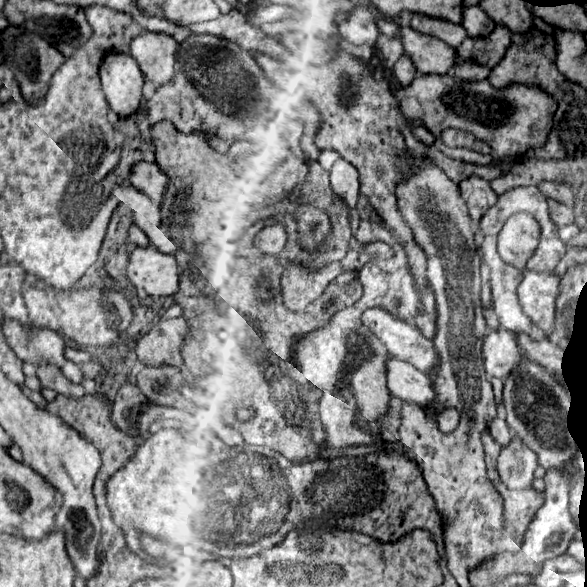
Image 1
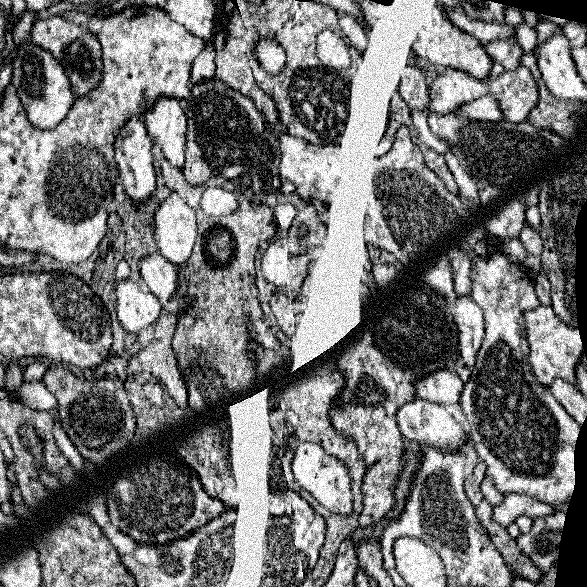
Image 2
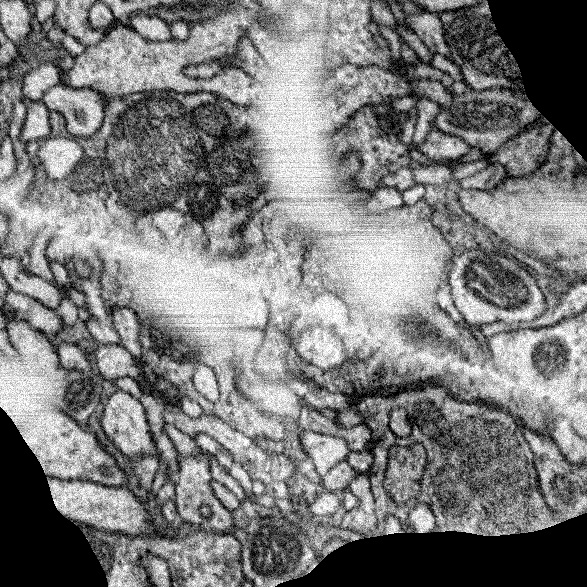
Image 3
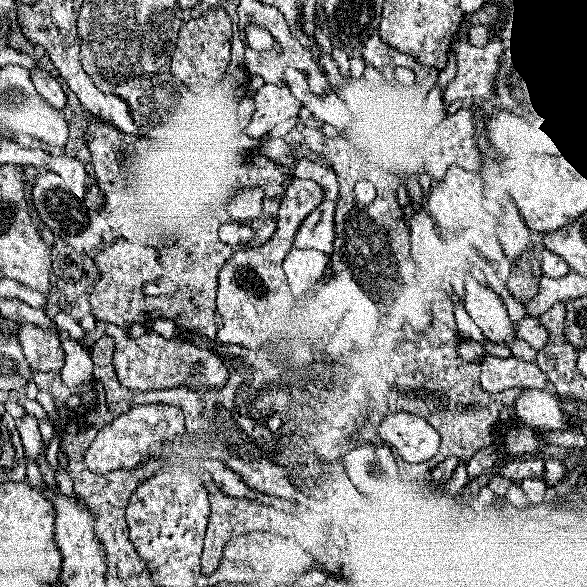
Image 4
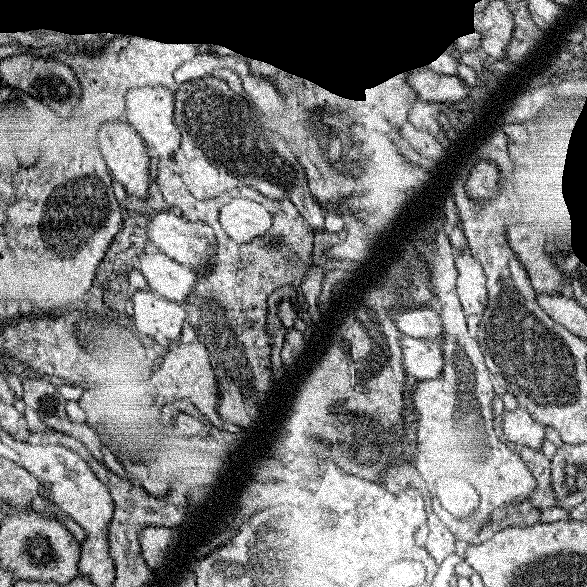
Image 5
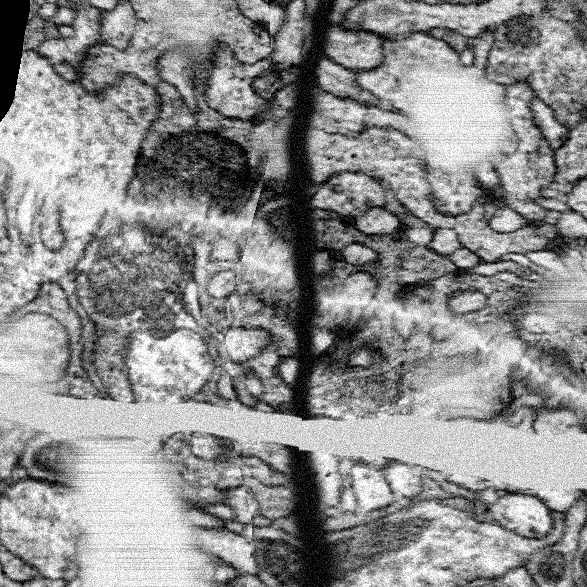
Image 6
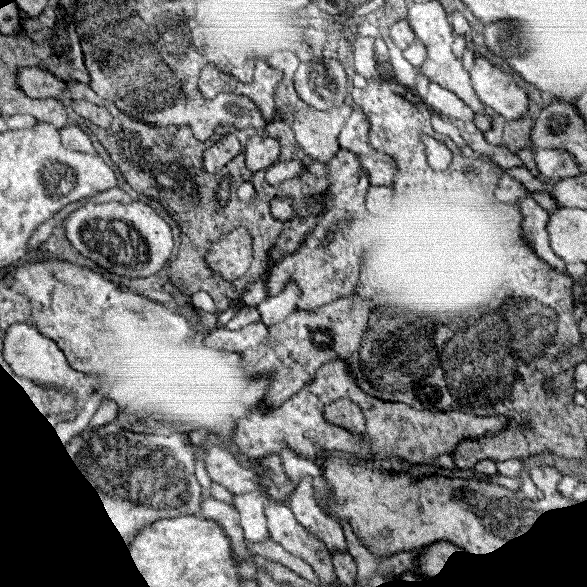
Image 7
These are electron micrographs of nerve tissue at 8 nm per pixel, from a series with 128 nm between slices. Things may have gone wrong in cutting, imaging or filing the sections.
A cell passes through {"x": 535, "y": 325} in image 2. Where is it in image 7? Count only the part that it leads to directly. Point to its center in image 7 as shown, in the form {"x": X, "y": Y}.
{"x": 493, "y": 85}

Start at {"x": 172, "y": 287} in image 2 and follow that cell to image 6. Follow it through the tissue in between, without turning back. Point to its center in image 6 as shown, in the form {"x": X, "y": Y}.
{"x": 367, "y": 482}

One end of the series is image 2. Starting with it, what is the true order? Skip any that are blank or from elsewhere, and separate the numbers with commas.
2, 5, 1, 6, 4, 3, 7

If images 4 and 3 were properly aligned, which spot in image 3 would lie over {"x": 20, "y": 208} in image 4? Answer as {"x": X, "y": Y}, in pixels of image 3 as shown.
{"x": 532, "y": 268}

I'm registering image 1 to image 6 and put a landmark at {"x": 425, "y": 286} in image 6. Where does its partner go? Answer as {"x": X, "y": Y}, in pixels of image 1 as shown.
{"x": 293, "y": 178}

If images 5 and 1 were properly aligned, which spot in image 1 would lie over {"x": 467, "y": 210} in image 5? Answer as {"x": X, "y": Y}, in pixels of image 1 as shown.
{"x": 501, "y": 269}

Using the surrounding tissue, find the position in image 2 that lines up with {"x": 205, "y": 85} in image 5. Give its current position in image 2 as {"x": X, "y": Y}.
{"x": 213, "y": 71}

